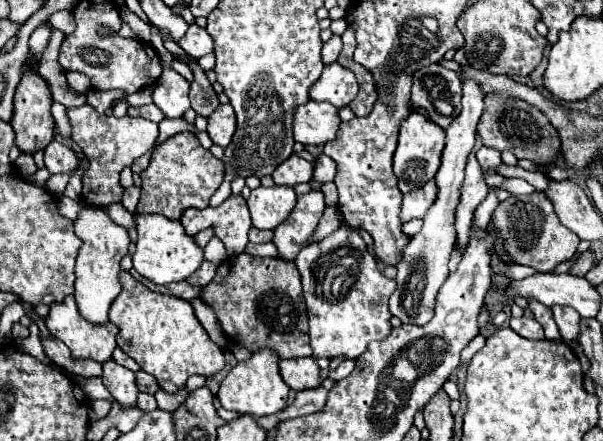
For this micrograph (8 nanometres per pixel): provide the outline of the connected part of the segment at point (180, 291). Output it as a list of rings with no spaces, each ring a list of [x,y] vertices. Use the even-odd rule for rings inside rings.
[[[133,268],[130,270],[130,273],[137,281],[149,287],[149,289],[155,291],[155,293],[173,295],[173,297],[181,297],[181,299],[187,299],[187,301],[193,301],[193,299],[199,297],[199,293],[201,293],[201,287],[199,287],[199,285],[191,285],[191,283],[187,283],[187,281],[179,281],[179,283],[171,283],[171,285],[168,284],[159,287],[159,285],[155,285],[155,283],[151,283],[151,281],[145,279],[145,277],[141,277]]]

